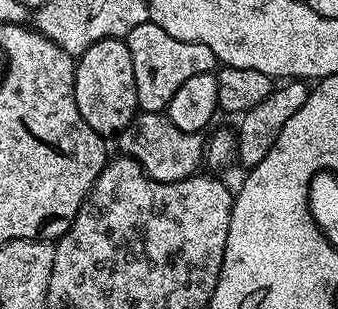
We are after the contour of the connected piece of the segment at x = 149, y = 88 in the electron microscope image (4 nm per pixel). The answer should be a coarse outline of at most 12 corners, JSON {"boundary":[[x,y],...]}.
{"boundary":[[147,20],[126,35],[137,103],[163,113],[213,51]]}

